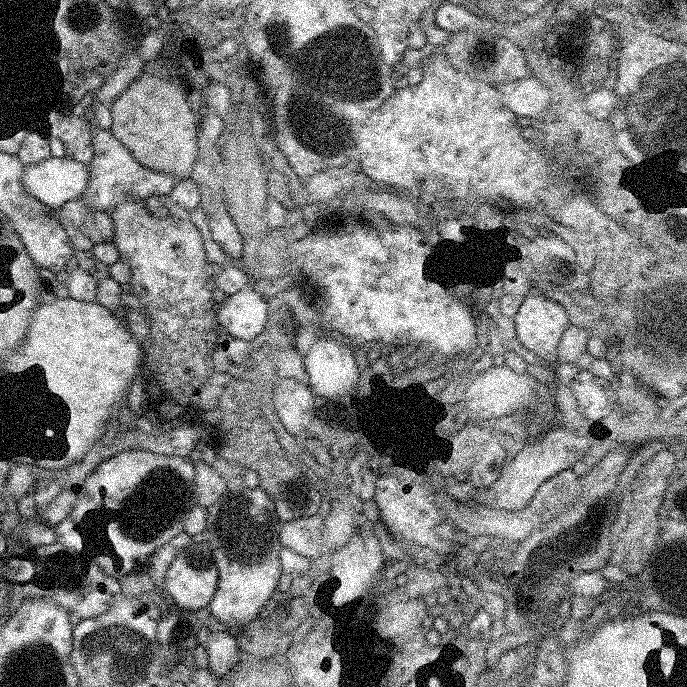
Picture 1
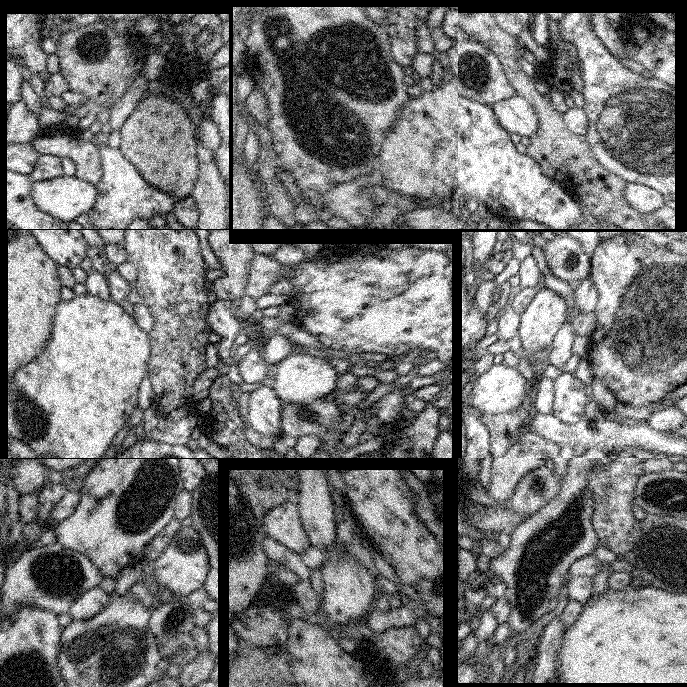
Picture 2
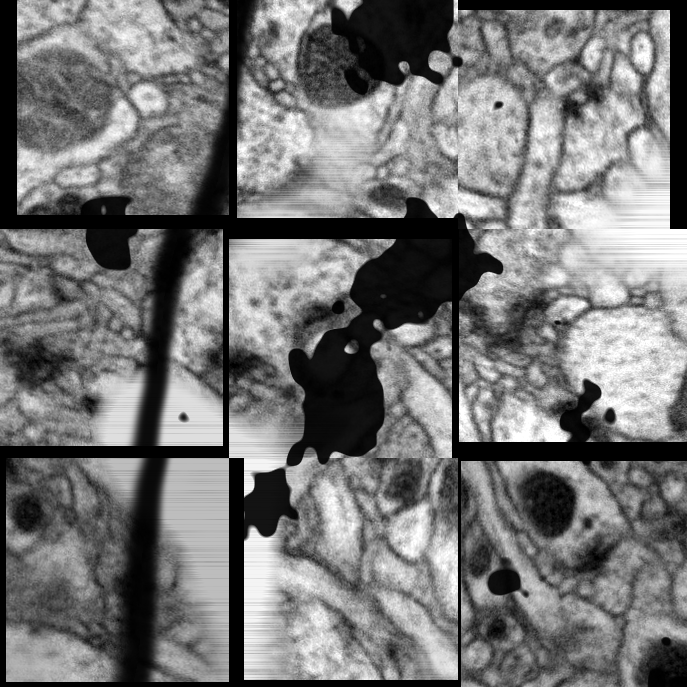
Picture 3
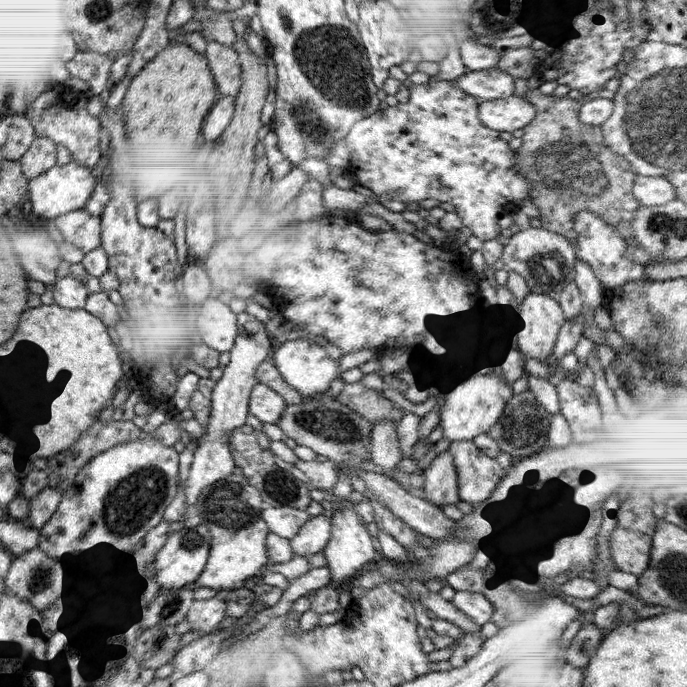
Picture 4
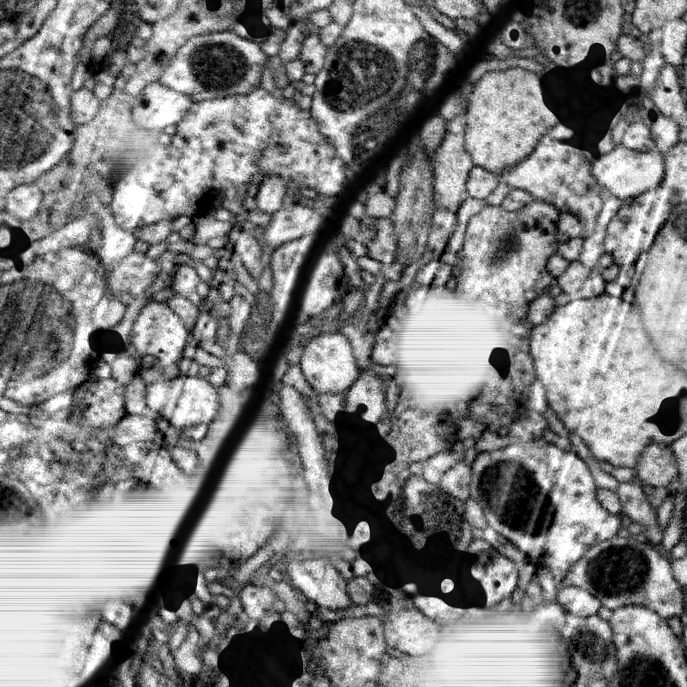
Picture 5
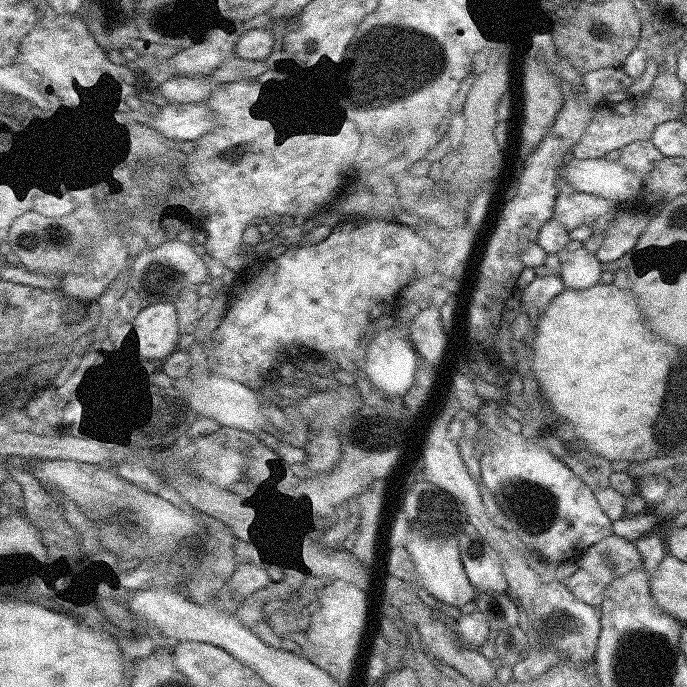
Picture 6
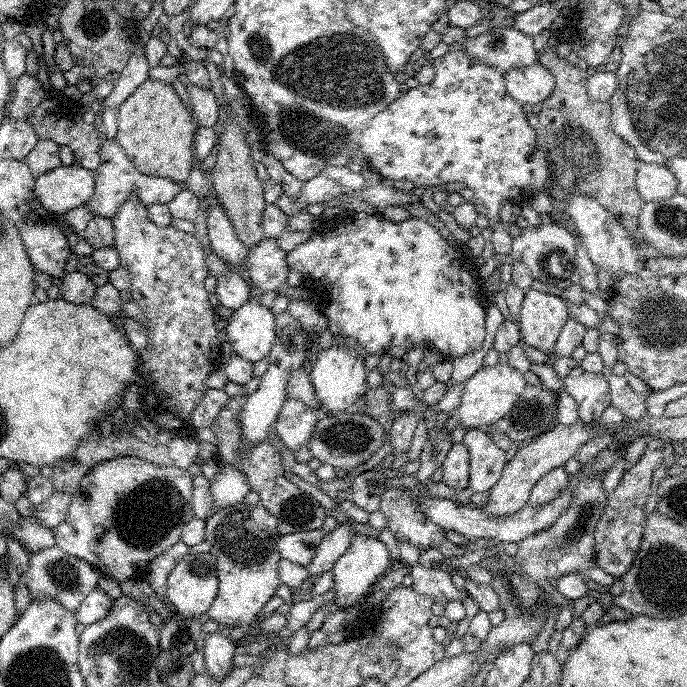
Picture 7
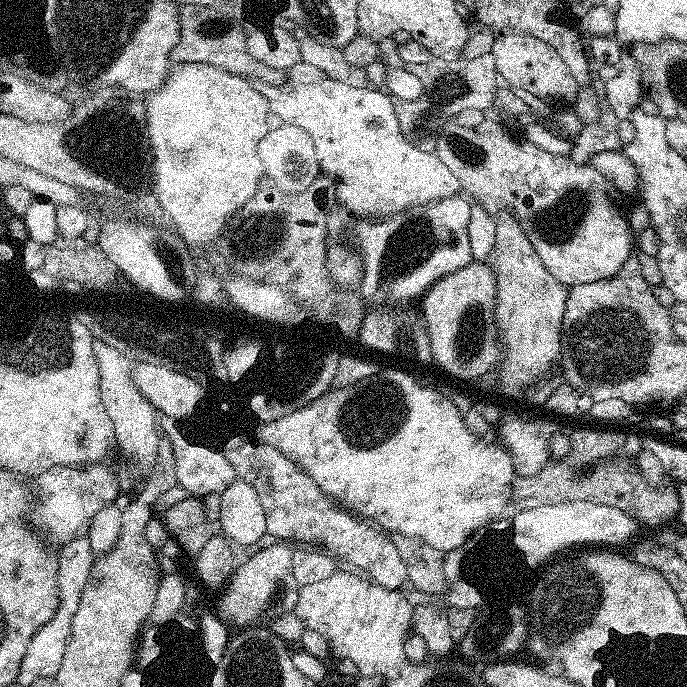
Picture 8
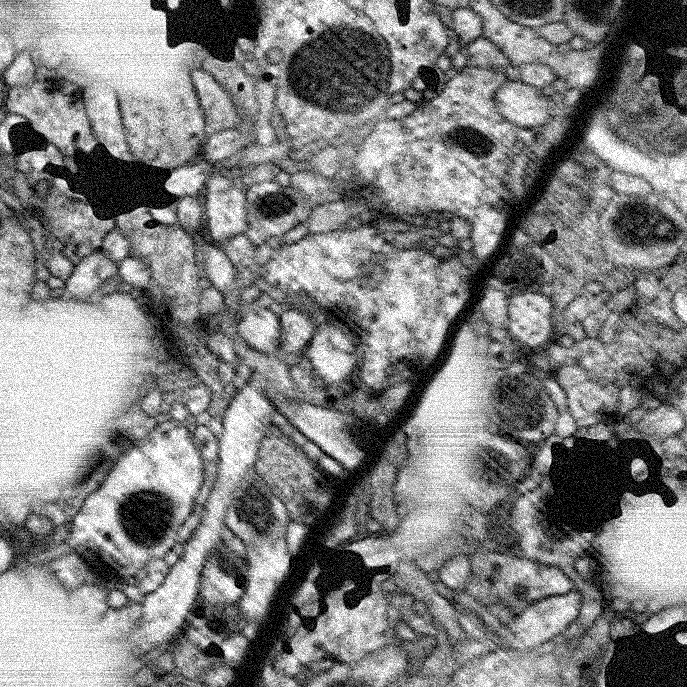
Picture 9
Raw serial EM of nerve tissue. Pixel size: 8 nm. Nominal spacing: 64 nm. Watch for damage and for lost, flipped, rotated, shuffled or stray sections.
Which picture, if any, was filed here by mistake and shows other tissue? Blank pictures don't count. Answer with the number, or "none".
8

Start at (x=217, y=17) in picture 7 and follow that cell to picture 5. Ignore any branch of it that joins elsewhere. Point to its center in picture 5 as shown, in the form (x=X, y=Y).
(x=454, y=3)

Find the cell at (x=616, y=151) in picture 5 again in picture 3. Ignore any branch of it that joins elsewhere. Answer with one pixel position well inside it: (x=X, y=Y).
(x=583, y=215)

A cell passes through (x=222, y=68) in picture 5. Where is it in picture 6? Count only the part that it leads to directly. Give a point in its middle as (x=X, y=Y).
(x=183, y=90)

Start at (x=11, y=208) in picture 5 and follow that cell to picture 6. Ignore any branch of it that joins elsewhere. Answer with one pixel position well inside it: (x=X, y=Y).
(x=54, y=205)

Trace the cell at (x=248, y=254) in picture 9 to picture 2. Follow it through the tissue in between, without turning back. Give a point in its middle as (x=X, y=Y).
(x=264, y=273)

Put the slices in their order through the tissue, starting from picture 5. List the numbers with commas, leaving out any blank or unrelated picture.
5, 2, 1, 7, 4, 6, 3, 9

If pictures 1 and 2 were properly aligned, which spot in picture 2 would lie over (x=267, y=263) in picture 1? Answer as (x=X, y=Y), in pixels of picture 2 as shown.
(x=245, y=285)

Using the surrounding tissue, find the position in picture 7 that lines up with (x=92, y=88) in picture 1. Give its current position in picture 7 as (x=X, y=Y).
(x=102, y=96)

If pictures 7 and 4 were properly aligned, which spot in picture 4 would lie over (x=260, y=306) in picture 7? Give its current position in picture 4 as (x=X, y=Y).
(x=223, y=302)

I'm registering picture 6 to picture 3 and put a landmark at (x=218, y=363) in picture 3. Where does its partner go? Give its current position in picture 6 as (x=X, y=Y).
(x=279, y=379)

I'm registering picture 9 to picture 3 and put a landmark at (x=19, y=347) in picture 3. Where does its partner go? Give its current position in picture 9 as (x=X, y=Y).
(x=676, y=363)

